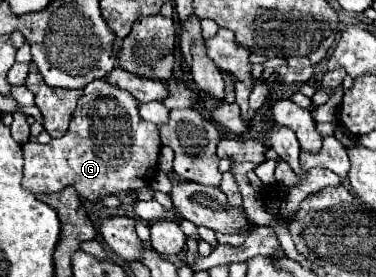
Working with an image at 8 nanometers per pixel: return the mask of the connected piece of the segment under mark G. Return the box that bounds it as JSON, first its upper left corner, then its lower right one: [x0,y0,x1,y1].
[23,79,159,203]

